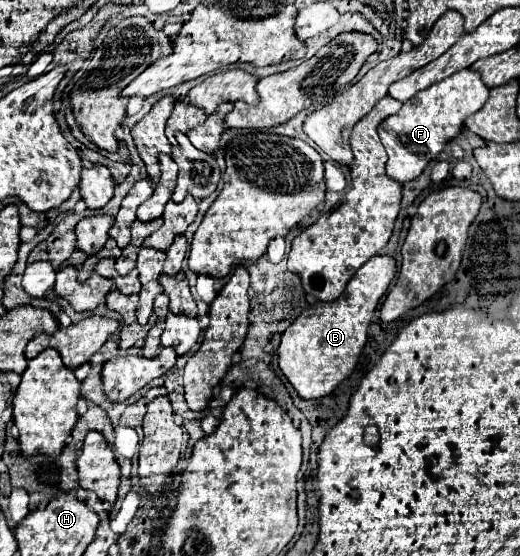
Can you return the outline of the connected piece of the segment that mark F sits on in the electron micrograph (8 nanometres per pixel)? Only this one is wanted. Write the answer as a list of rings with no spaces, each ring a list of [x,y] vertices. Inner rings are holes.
[[[463,69],[405,101],[399,113],[387,117],[379,125],[381,143],[389,155],[387,175],[399,183],[417,179],[423,169],[443,151],[445,143],[461,133],[463,121],[485,105],[487,97],[489,87],[481,81],[481,75],[473,69]]]

